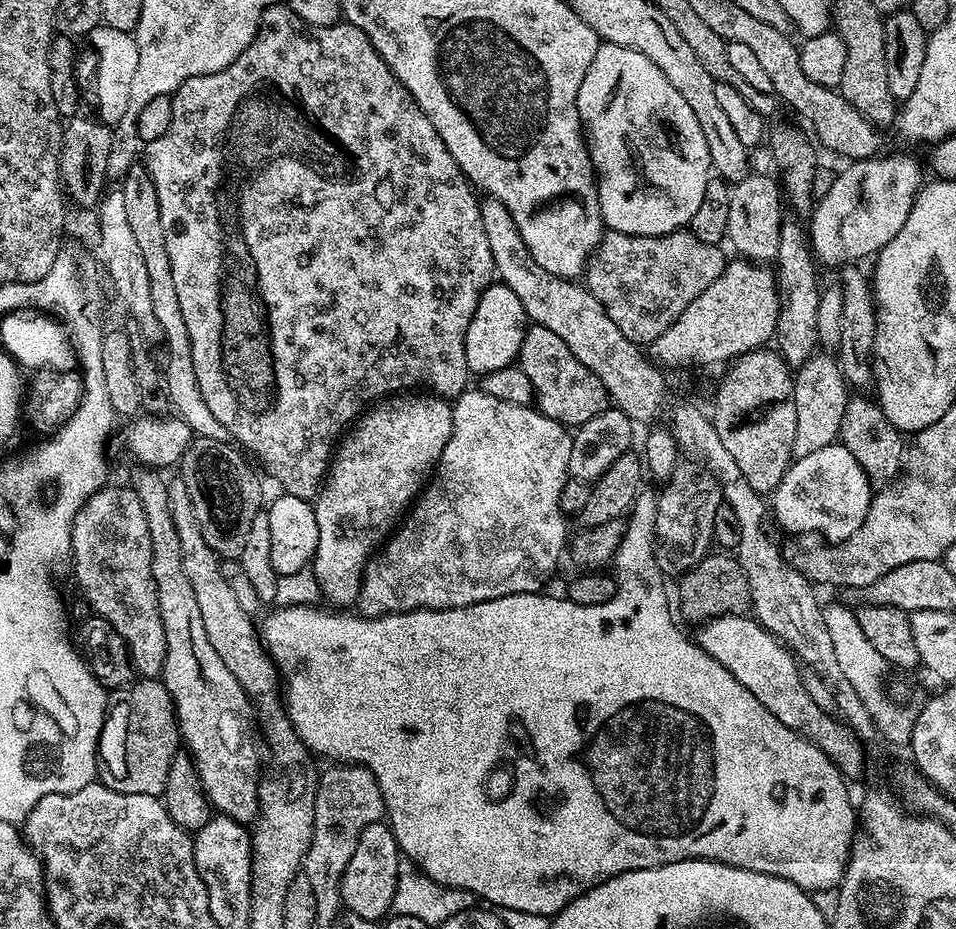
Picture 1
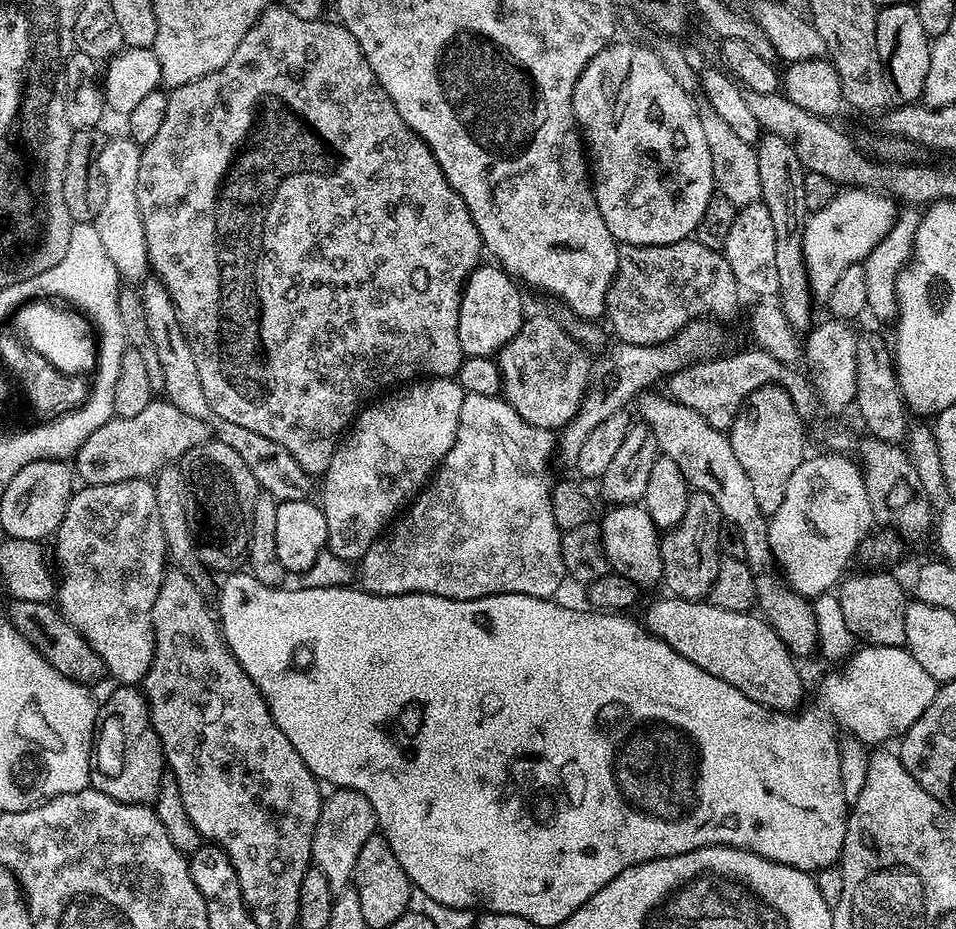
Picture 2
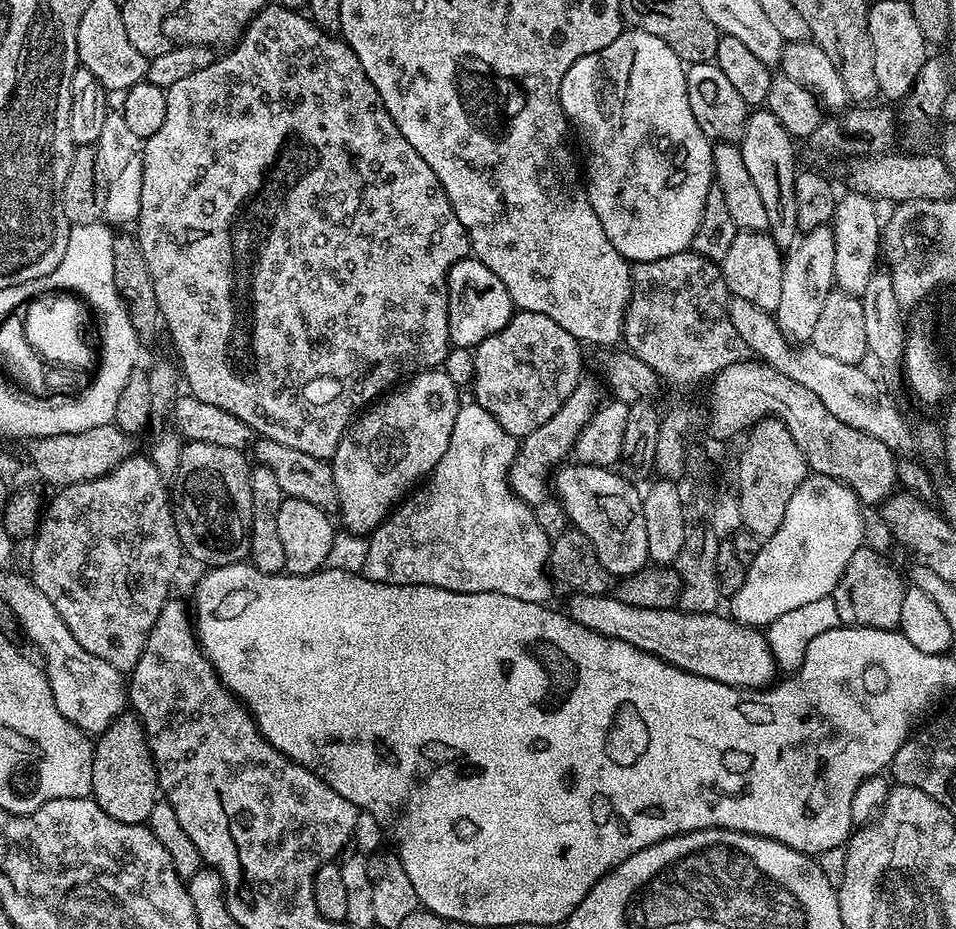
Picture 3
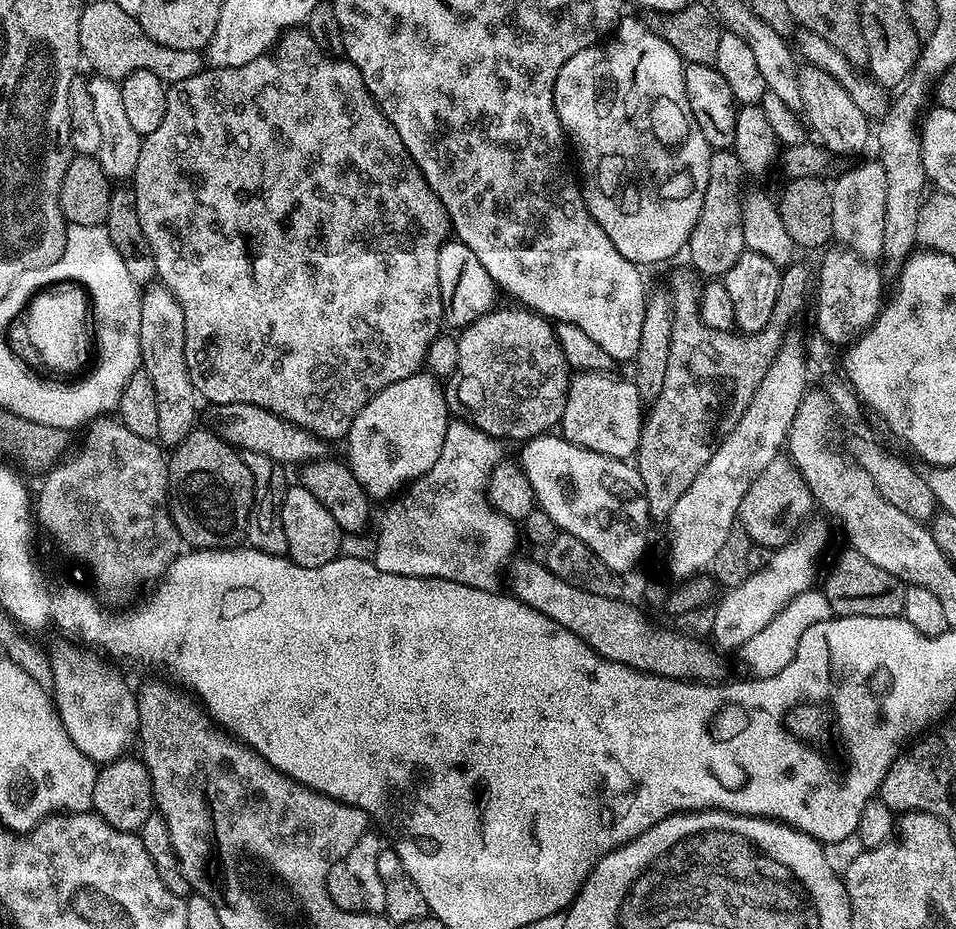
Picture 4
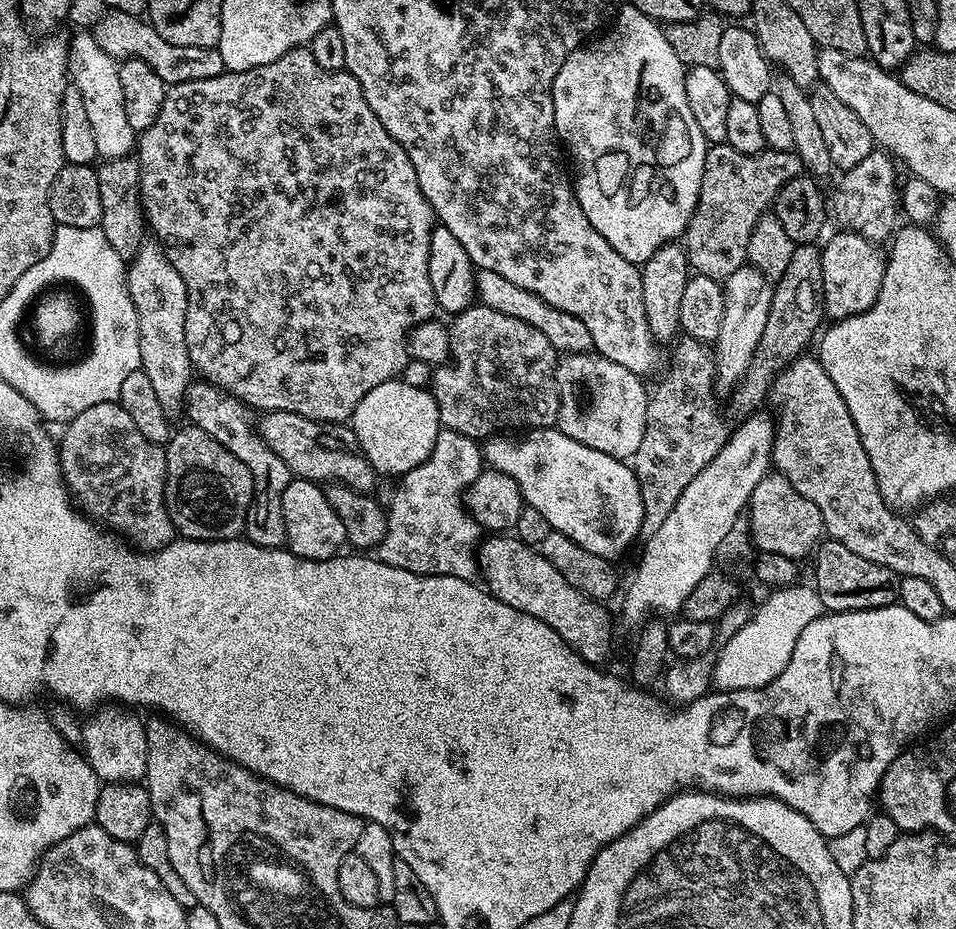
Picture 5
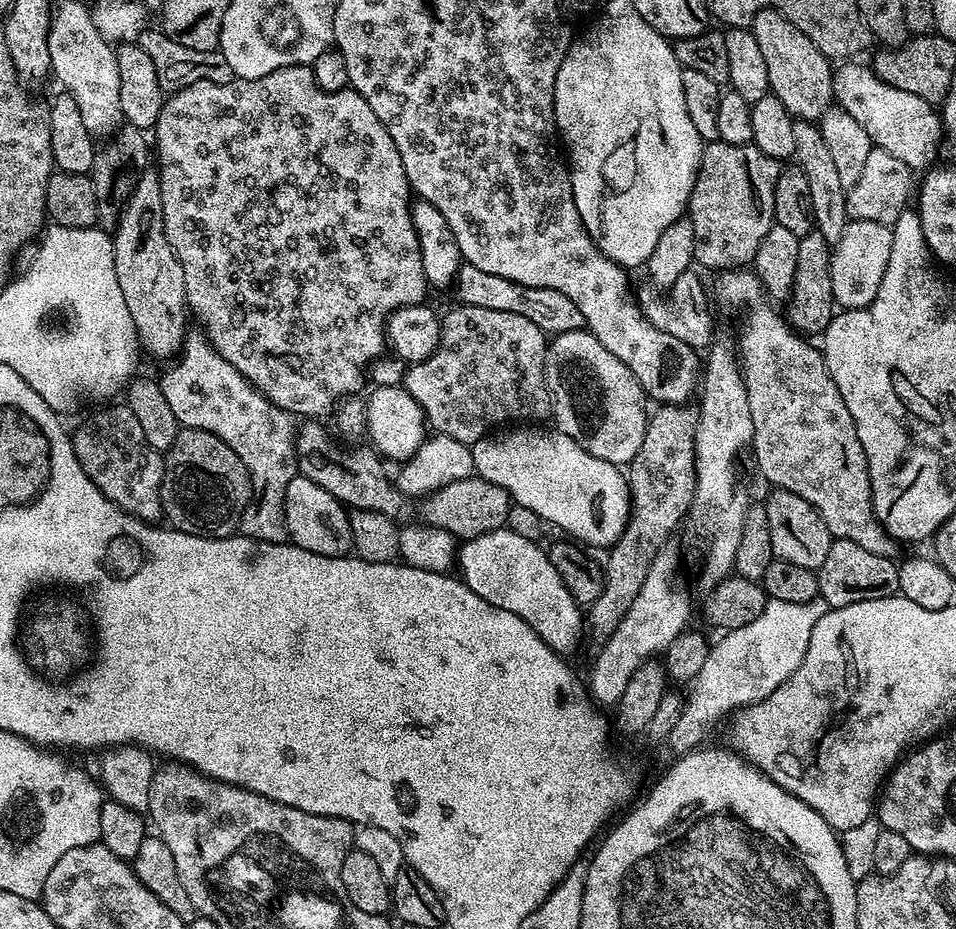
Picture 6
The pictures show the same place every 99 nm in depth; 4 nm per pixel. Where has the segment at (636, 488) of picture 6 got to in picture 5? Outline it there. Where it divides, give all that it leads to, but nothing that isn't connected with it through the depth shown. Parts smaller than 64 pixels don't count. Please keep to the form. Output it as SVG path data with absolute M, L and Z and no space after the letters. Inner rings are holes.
M681 339L681 344L672 352L672 376L668 376L656 392L651 393L646 410L646 430L642 434L642 442L630 464L636 474L636 481L642 494L642 526L640 536L647 538L666 522L670 510L674 510L674 502L682 498L682 490L702 474L702 470L722 450L730 435L730 424L724 421L722 413L716 409L718 393L716 387L716 357L713 349L703 340Z

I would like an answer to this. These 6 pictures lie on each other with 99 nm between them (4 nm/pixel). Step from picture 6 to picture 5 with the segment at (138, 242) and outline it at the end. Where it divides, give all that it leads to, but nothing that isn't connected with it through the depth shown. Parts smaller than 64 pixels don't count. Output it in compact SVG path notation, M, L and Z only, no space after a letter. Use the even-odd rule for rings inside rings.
M145 242L126 268L128 293L138 314L140 335L140 368L150 378L162 410L170 418L186 408L188 385L193 383L194 369L186 346L186 310L188 291L182 274L174 270L170 258L156 242Z

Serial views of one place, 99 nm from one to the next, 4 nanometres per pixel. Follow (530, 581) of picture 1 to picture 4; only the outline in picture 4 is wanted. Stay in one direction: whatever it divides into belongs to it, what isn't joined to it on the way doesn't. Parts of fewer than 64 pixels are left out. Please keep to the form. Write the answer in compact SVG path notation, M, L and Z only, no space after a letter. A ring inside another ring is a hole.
M453 419L446 430L446 442L442 442L442 454L438 454L438 462L434 462L434 466L430 466L426 474L413 480L403 495L387 505L389 508L380 520L380 533L376 532L374 536L374 562L378 570L399 576L421 576L427 580L442 578L458 582L462 586L474 586L478 590L497 591L501 587L500 575L503 572L505 575L510 564L508 559L516 548L516 536L518 540L517 521L497 512L488 503L486 495L488 476L502 458L500 448L501 441L495 436L487 436L481 428L467 419Z

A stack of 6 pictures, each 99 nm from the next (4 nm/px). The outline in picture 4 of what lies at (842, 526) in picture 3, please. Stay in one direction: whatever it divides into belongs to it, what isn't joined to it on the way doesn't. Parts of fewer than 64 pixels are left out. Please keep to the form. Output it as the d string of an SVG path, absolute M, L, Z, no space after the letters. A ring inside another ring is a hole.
M803 527L795 538L775 549L769 555L767 563L753 569L738 586L727 589L714 606L714 626L710 634L715 645L724 652L741 649L746 641L764 630L774 615L784 609L794 597L809 591L815 585L813 582L818 570L818 558L825 544L824 527Z

